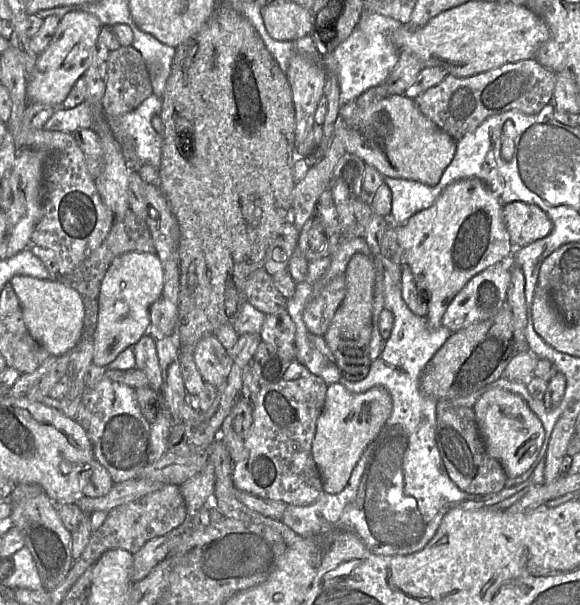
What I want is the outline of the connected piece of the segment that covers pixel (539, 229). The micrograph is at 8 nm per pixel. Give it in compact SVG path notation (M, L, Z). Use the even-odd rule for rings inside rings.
M519 201L503 205L502 219L515 248L525 247L552 231L553 224L538 206Z

